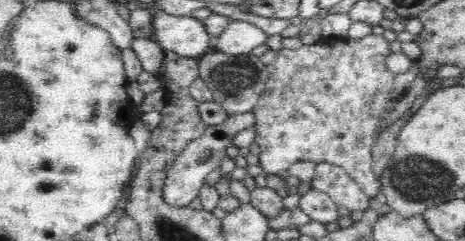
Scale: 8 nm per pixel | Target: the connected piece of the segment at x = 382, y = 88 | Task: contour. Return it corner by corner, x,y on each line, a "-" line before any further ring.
369,34
360,39
323,37
313,45
278,51
276,60
267,65
269,76
264,93
253,109
255,142
260,146
259,166
263,173
283,174
297,161
338,164
356,180
369,199
377,197
381,180
372,172
372,147
380,133
380,121
400,99
390,98
396,75
386,67
386,58
392,53
389,44
383,35

